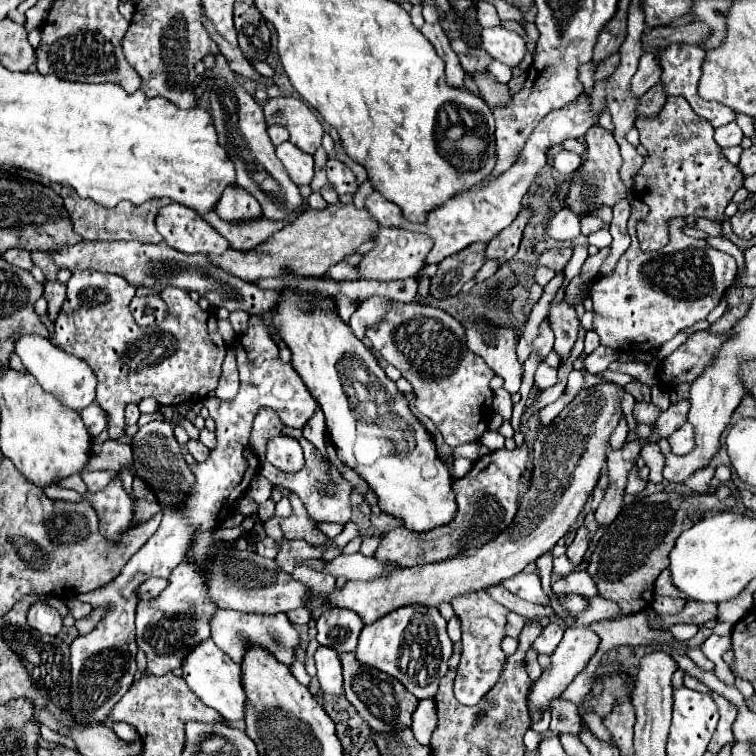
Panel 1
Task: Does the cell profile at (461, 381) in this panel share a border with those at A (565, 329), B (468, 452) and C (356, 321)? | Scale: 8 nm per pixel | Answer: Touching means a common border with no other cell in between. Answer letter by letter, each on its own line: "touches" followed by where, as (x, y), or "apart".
A: apart
B: touches (465, 443)
C: touches (379, 321)

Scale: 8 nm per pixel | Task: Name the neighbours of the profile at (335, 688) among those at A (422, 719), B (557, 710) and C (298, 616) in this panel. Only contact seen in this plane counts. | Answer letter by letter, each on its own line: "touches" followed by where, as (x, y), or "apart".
A: apart
B: apart
C: apart

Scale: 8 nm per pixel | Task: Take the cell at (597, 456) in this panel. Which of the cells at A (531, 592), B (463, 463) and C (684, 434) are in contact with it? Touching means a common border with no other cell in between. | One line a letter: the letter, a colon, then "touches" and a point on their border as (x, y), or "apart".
A: touches (511, 577)
B: apart
C: apart

